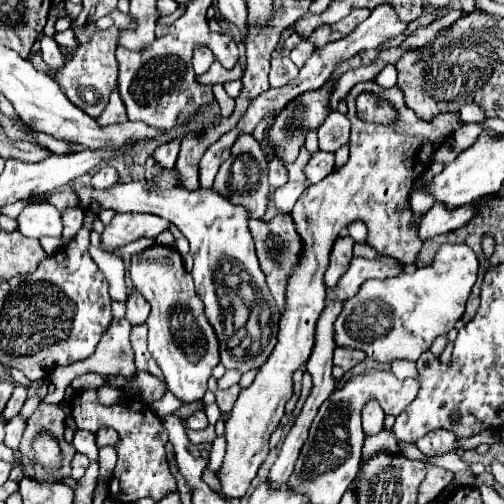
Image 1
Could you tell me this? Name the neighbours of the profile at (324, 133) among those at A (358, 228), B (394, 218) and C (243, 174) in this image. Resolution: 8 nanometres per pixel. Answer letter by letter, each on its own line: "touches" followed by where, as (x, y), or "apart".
A: apart
B: touches (350, 127)
C: apart

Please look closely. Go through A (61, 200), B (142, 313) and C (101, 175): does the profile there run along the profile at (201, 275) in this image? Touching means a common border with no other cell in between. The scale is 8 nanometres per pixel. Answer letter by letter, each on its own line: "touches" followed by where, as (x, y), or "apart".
A: touches (77, 196)
B: apart
C: touches (102, 188)

